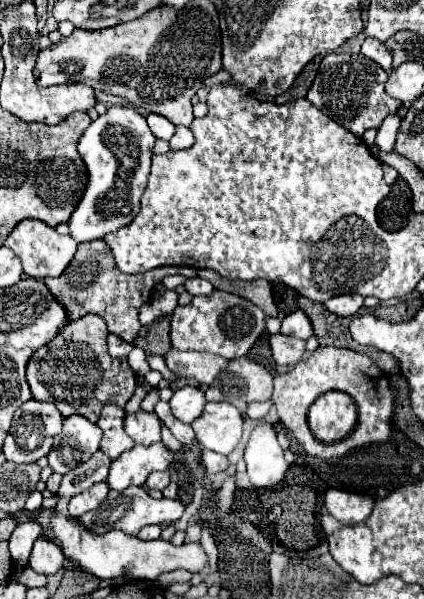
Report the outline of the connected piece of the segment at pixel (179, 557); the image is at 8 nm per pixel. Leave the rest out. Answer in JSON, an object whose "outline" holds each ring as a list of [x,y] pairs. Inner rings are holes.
{"outline":[[[43,509],[43,513],[33,521],[41,523],[43,537],[49,537],[63,549],[67,557],[81,563],[87,573],[97,575],[99,579],[115,579],[125,573],[131,573],[135,579],[155,579],[165,571],[185,569],[189,573],[201,573],[205,567],[209,567],[209,557],[201,543],[183,543],[181,547],[177,547],[163,539],[141,541],[139,537],[129,537],[121,531],[109,531],[97,537],[95,533],[87,533],[87,529],[79,525],[77,519],[67,519],[53,509]]]}

